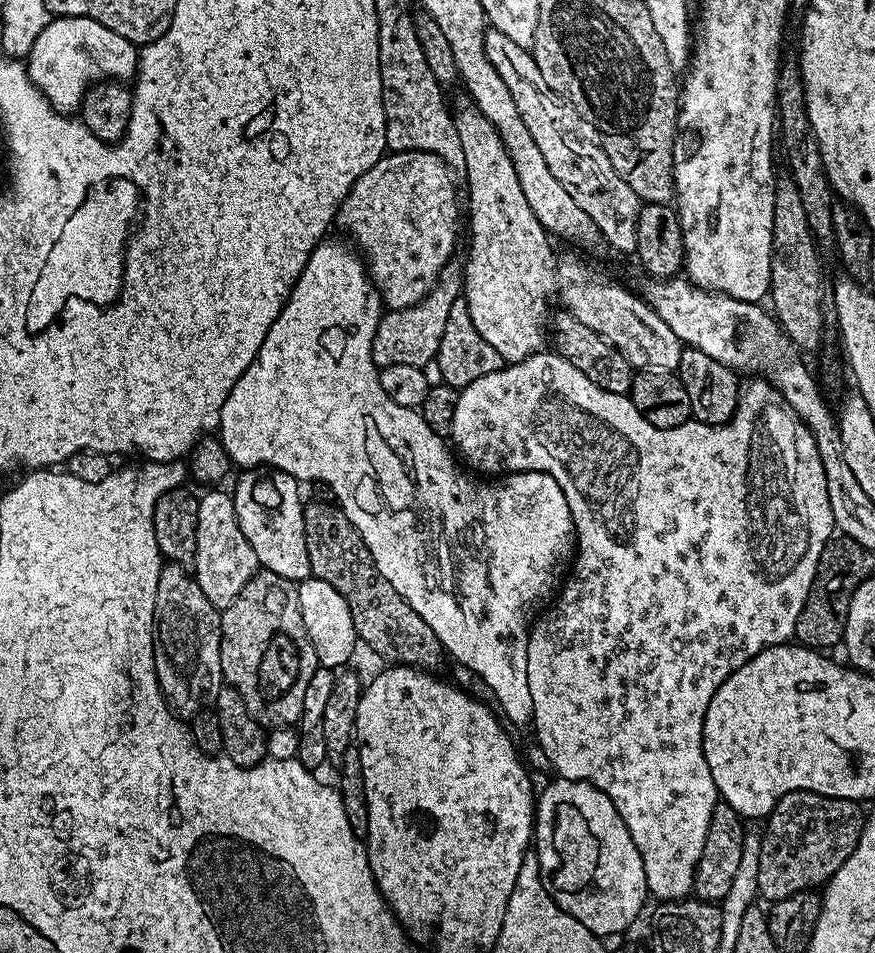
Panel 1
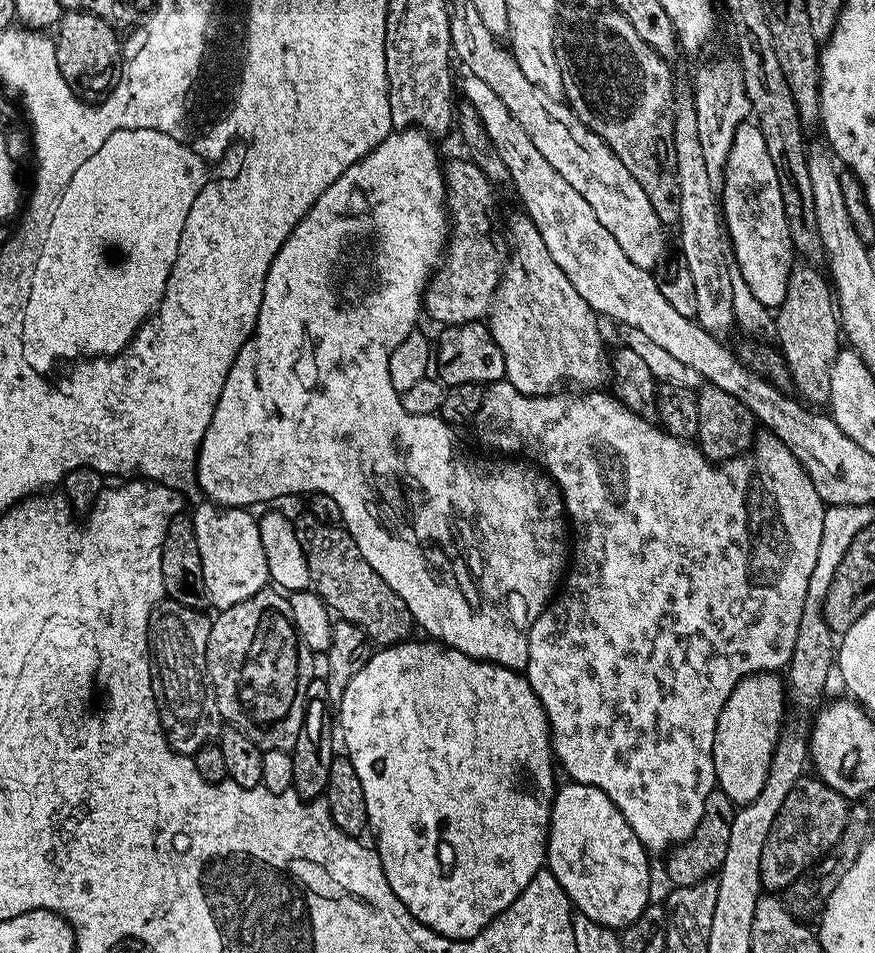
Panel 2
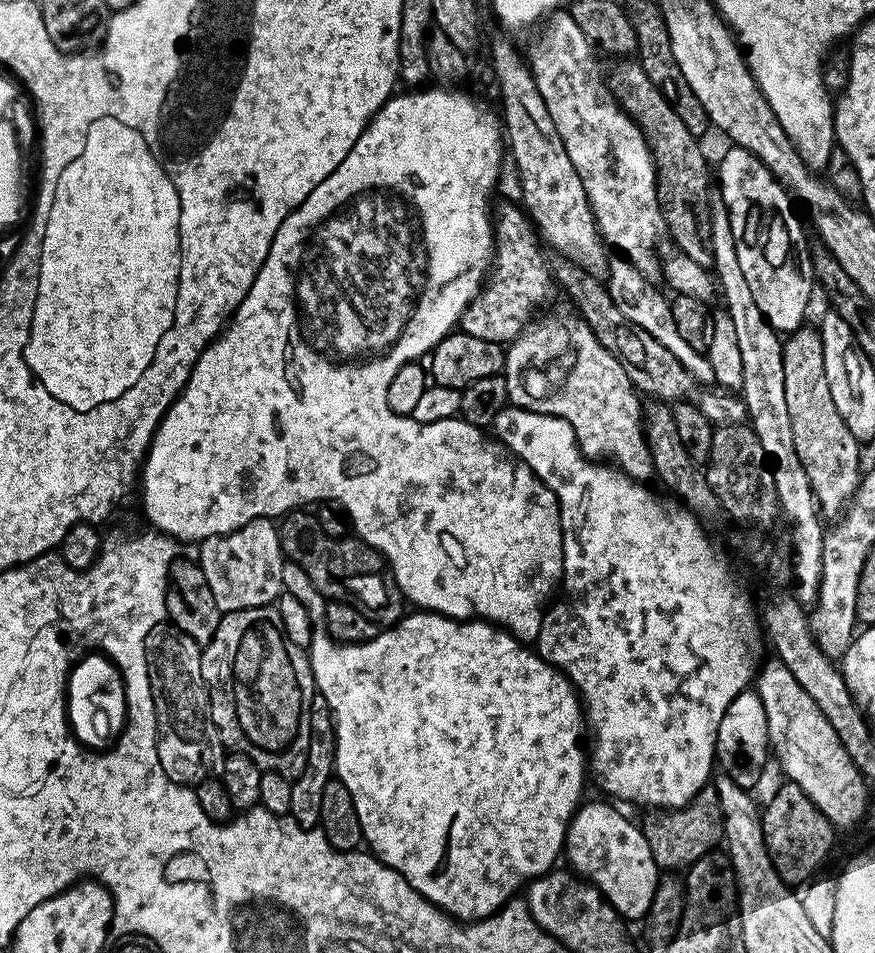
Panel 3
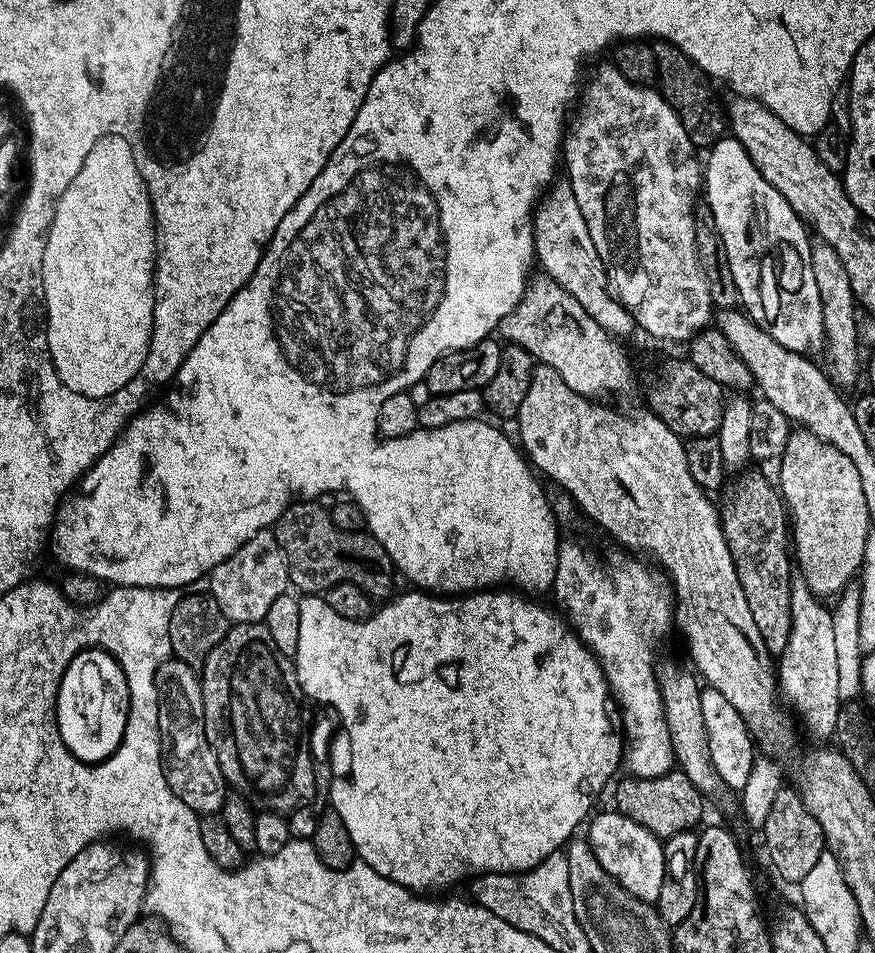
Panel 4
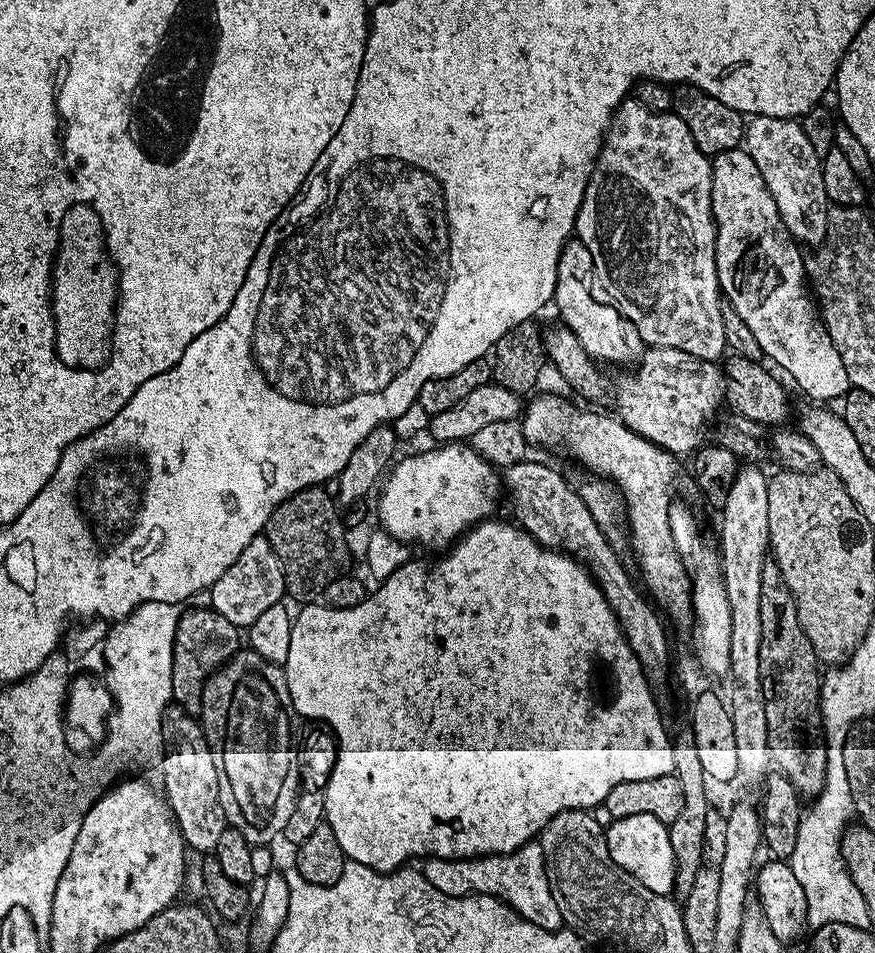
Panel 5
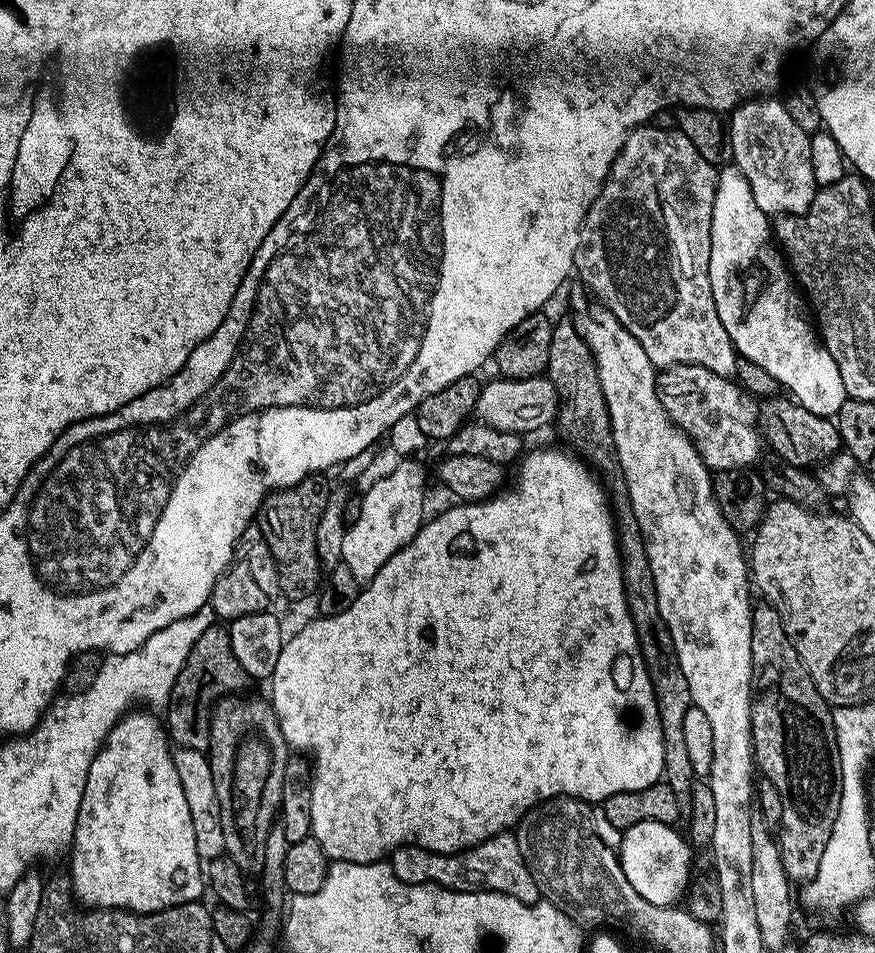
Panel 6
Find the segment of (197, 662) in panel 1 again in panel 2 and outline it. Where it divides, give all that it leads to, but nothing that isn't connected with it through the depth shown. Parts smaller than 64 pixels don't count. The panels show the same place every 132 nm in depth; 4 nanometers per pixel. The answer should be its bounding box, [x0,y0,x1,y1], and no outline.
[148,598,222,757]

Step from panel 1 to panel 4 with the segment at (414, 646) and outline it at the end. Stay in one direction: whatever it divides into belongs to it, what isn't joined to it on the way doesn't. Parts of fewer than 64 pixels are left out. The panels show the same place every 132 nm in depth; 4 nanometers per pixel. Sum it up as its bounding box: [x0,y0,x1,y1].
[275,504,394,598]

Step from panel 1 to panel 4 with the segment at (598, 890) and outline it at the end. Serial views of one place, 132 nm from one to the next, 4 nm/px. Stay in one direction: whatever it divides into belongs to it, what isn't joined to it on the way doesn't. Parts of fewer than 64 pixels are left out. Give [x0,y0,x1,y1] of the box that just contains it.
[586,811,664,905]

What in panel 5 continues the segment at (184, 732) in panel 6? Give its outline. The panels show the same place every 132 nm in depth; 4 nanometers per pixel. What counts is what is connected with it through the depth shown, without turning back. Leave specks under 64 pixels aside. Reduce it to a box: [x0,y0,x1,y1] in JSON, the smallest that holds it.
[172,606,242,714]

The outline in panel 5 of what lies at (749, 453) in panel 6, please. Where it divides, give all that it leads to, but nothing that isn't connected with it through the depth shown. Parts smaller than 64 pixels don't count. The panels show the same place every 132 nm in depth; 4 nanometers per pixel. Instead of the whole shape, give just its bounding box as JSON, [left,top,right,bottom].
[612,347,726,458]

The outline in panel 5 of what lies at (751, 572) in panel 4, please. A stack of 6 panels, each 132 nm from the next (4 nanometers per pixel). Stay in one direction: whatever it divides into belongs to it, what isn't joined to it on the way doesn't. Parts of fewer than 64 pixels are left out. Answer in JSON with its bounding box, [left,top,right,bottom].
[758,562,826,798]

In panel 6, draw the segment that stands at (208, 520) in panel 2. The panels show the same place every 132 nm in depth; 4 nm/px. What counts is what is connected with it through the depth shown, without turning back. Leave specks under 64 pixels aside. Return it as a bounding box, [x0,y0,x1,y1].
[210,523,280,622]

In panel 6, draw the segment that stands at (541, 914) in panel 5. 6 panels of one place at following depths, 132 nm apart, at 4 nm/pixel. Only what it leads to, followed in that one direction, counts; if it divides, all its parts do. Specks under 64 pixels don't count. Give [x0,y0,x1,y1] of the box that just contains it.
[392,831,541,904]

